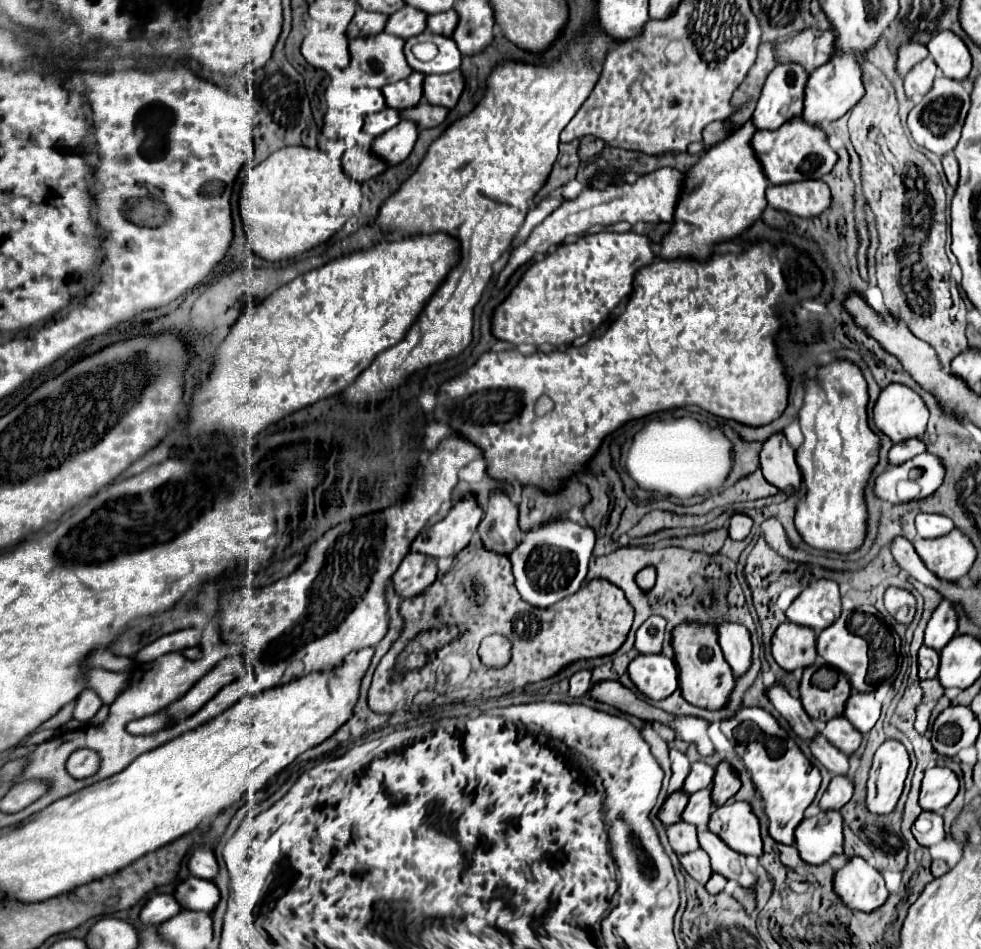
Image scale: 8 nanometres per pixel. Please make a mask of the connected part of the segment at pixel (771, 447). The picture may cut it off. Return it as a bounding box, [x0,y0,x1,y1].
[759,432,801,490]

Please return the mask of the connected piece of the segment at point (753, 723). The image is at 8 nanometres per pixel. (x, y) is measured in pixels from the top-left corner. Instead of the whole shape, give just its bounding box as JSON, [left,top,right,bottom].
[721,708,819,844]

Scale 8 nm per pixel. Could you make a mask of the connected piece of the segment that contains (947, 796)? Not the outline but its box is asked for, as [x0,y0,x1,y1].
[919,766,959,812]

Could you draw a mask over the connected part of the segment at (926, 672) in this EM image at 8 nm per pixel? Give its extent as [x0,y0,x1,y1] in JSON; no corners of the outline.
[919,646,939,680]

